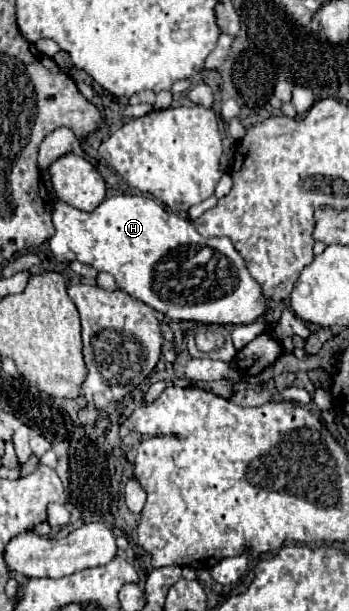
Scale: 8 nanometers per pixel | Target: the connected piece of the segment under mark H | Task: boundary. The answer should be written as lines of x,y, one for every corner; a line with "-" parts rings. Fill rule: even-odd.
118,194
106,198
94,212
82,212
68,206
66,202
58,202
52,212
52,222
56,226
56,234
50,238
50,250
56,262
70,264
74,260
80,260
100,272
112,274
120,290
148,304
156,312
162,312
170,320
194,320
204,324
252,324
266,314
266,298
262,294
262,288
248,274
246,264
232,242
228,238
202,238
188,218
170,212
154,198
-
188,248
210,248
212,258
204,264
182,270
182,262
184,258
188,258

